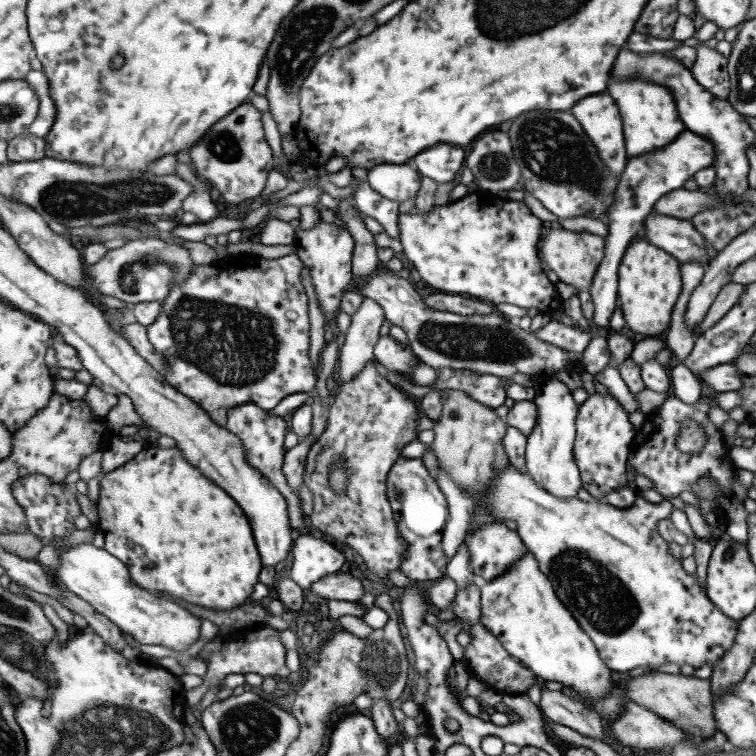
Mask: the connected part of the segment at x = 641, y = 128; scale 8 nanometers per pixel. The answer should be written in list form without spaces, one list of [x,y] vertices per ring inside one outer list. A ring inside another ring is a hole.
[[[625,80],[625,82],[609,82],[611,98],[615,100],[615,106],[619,108],[619,116],[623,122],[623,138],[625,138],[625,152],[627,158],[635,158],[639,154],[651,152],[655,148],[661,148],[665,144],[671,144],[685,126],[679,120],[675,102],[671,92],[657,84],[649,84],[643,80]]]

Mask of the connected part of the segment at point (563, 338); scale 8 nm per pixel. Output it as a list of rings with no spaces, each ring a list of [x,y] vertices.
[[[561,308],[551,312],[551,322],[539,330],[533,332],[535,338],[551,344],[551,346],[557,346],[557,348],[563,348],[563,350],[569,350],[569,352],[577,352],[581,354],[585,350],[585,346],[589,344],[589,340],[593,338],[591,332],[581,332],[577,328],[571,328],[571,326],[563,326],[561,324]]]

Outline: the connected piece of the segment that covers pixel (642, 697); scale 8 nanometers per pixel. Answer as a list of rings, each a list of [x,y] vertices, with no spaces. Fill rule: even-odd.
[[[655,672],[655,674],[631,678],[625,690],[627,690],[627,698],[631,698],[635,704],[655,712],[659,718],[671,722],[673,726],[677,726],[689,736],[707,740],[707,738],[713,738],[717,732],[709,680],[699,680],[695,676],[675,676],[675,674]]]

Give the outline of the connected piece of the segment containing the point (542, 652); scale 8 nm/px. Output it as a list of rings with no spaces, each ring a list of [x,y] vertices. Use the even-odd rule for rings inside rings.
[[[529,552],[513,564],[497,580],[483,582],[481,592],[481,618],[479,622],[503,644],[505,652],[521,662],[533,676],[545,682],[561,682],[569,686],[579,700],[605,698],[611,692],[609,670],[599,660],[597,648],[579,628],[575,616],[563,608],[551,582],[539,570],[539,560]]]

